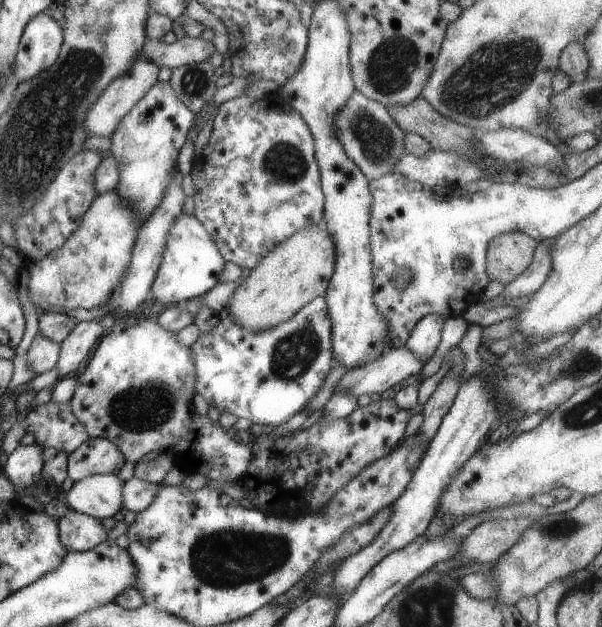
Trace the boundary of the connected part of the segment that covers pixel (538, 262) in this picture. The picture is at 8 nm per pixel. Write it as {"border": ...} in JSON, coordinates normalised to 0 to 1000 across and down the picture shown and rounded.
{"border":[[[909,380],[889,392],[880,421],[844,453],[836,455],[834,472],[865,474],[884,469],[905,448],[915,429],[914,400],[917,381]]]}

